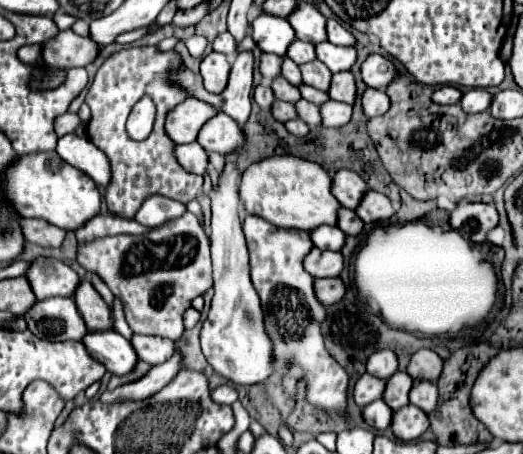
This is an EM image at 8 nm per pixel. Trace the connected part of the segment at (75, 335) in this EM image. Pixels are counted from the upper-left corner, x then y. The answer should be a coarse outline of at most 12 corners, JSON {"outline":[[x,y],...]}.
{"outline":[[50,297],[26,311],[28,331],[48,341],[88,333],[74,299]]}

